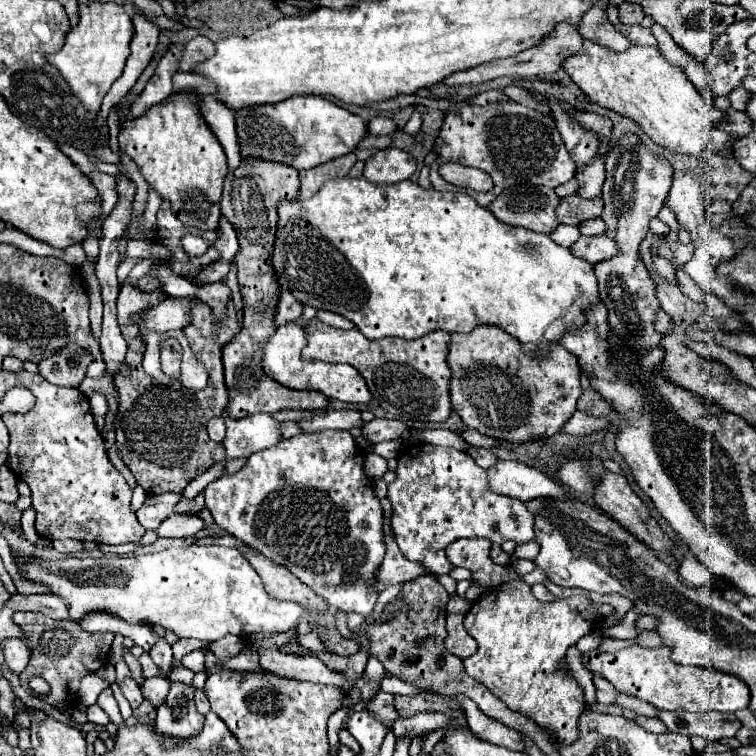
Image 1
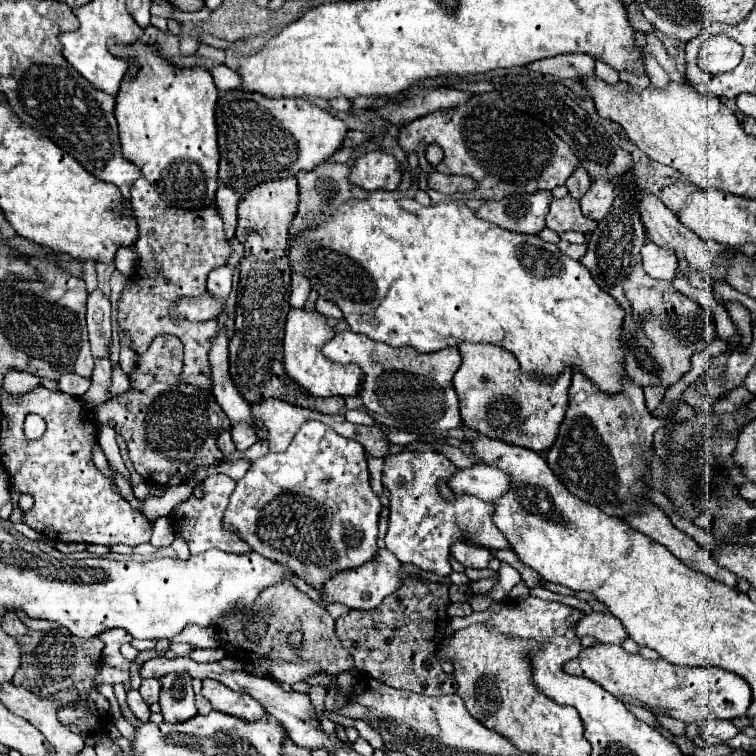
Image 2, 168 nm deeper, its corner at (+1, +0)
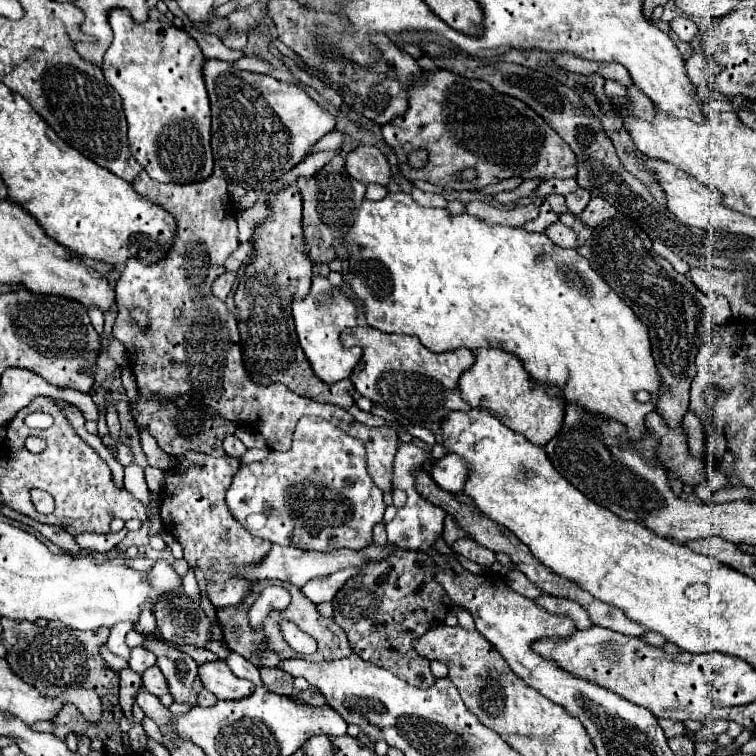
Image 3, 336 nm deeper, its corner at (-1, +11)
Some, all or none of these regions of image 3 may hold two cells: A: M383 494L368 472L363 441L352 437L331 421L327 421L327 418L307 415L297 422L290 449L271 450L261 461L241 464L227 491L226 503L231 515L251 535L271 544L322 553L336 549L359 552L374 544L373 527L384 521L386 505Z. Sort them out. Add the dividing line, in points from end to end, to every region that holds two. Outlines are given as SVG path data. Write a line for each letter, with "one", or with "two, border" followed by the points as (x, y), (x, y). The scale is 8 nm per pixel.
A: one

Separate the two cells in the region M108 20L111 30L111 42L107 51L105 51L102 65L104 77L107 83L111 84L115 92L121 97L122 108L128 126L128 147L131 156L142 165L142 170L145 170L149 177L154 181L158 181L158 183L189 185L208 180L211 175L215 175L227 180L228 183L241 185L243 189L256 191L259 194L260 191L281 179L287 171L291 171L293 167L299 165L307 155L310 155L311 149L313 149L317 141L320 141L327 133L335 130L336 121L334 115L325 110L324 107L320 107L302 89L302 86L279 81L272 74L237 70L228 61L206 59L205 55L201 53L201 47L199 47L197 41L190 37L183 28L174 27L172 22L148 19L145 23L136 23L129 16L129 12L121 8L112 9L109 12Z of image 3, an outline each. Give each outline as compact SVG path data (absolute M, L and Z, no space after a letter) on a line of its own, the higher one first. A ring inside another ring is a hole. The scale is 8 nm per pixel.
M121 8L112 9L112 11L109 12L108 20L111 30L111 42L107 51L105 51L102 70L107 83L111 84L115 92L121 97L122 108L128 126L128 147L131 156L142 165L142 170L145 170L149 174L149 177L154 179L154 181L158 181L158 183L189 185L208 180L208 178L213 175L214 170L214 158L211 148L212 112L203 75L206 58L205 55L201 53L201 47L199 47L197 41L195 41L193 37L190 37L183 28L174 27L172 22L166 20L155 21L148 19L145 23L136 23L136 21L132 20L132 17L129 16L129 12Z
M206 59L204 71L203 71L205 86L208 90L210 109L212 112L212 127L211 127L211 148L214 158L214 170L213 175L222 177L227 180L228 183L235 183L235 185L241 185L243 189L247 191L256 191L259 194L269 185L275 183L278 179L281 179L287 171L291 171L293 167L299 165L307 155L310 155L311 149L316 145L317 141L320 141L327 133L335 130L335 117L330 111L320 107L302 86L293 83L286 83L285 81L279 81L272 76L272 74L260 74L252 73L250 71L237 70L232 67L228 61L220 61L219 59Z

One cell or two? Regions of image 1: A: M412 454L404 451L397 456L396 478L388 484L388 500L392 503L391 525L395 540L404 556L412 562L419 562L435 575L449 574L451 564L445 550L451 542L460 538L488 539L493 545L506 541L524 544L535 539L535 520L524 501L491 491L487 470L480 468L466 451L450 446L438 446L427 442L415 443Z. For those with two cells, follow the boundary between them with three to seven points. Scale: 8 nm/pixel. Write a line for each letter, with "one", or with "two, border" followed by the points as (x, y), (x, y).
A: one

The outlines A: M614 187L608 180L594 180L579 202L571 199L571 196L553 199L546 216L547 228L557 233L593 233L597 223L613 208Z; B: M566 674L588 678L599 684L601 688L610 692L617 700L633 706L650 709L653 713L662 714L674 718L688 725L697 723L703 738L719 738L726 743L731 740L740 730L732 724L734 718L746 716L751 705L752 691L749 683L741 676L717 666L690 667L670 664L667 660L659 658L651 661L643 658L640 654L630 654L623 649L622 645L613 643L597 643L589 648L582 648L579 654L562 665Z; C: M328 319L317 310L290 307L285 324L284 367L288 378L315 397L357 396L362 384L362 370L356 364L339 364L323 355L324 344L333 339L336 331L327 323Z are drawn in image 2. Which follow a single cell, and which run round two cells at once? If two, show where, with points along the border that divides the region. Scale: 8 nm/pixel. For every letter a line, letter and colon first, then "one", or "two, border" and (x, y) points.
A: two, border (579, 202), (580, 211), (596, 223)
B: two, border (731, 721), (729, 719), (712, 717), (697, 723)
C: one

